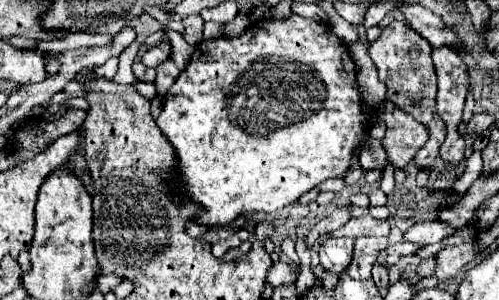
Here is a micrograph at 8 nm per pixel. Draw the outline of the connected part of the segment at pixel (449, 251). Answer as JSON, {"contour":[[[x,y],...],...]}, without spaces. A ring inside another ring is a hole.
{"contour":[[[459,244],[459,246],[447,246],[437,254],[437,278],[451,278],[457,276],[459,270],[475,260],[479,252],[475,252],[475,244]]]}

